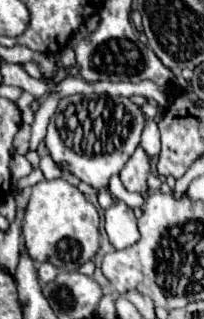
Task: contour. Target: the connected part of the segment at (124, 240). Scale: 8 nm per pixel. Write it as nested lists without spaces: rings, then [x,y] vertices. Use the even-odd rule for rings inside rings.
[[[116,202],[104,212],[106,218],[106,234],[110,238],[110,244],[118,250],[128,248],[138,242],[140,234],[136,228],[136,216],[132,208],[128,208],[124,202]]]

